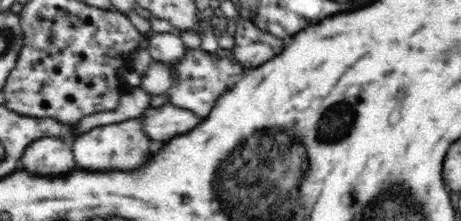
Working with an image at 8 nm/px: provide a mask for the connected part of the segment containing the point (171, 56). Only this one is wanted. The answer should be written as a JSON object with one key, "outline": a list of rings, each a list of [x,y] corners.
{"outline":[[[151,32],[145,37],[144,45],[150,55],[163,64],[175,65],[177,60],[183,58],[186,46],[180,35],[172,33]]]}

